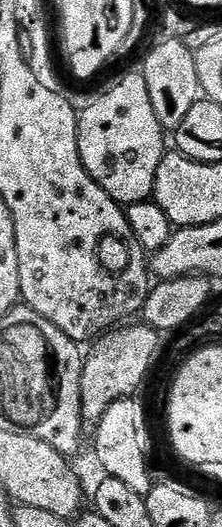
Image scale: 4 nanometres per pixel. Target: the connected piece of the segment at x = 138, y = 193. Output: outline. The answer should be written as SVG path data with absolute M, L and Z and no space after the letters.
M141 73L126 75L95 103L81 108L78 140L84 169L119 205L147 202L154 194L156 169L160 169L160 161L168 150L162 131L164 125L156 117L156 109L152 109L144 77Z

